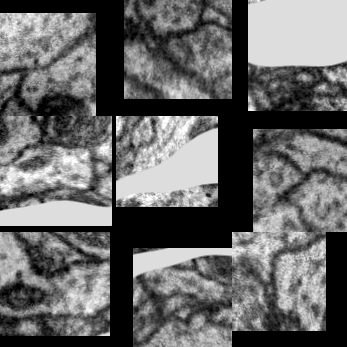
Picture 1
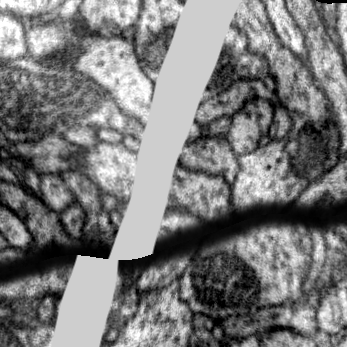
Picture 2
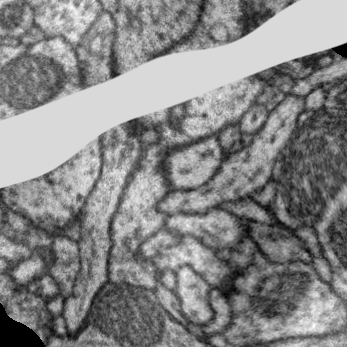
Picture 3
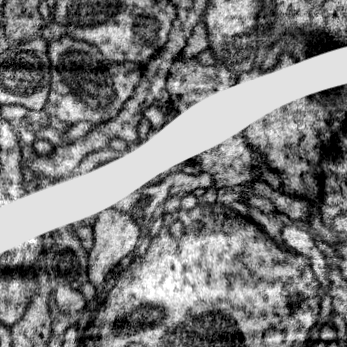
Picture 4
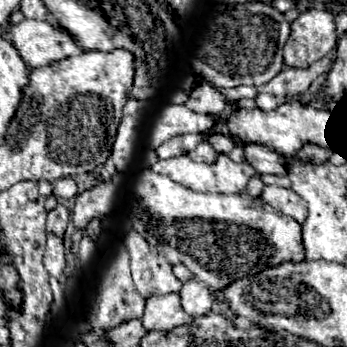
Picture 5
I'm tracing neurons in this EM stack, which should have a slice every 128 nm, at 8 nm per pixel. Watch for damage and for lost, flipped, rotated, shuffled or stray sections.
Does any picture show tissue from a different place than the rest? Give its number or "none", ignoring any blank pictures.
4

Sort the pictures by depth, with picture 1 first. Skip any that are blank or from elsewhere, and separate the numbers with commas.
1, 2, 3, 5

